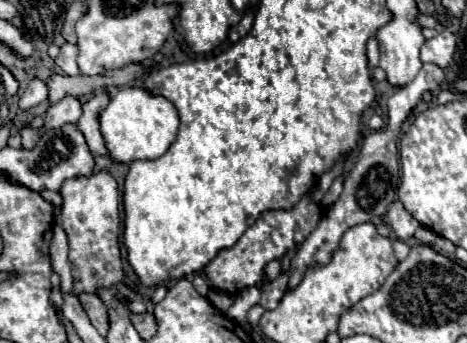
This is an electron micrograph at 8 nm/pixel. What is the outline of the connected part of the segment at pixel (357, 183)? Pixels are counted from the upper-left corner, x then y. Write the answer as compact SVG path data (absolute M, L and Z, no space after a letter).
M423 64L421 72L417 74L417 78L413 82L409 82L405 88L397 90L389 102L389 122L385 128L371 132L369 136L365 136L357 164L353 166L349 178L343 184L343 192L339 196L339 200L329 208L329 212L321 218L319 226L309 234L309 238L303 242L301 250L295 254L295 258L291 260L291 278L289 278L289 288L295 288L307 266L315 266L315 264L327 264L331 260L333 250L337 248L341 236L345 230L349 230L351 226L369 222L375 216L383 216L389 208L389 204L395 200L395 192L399 186L399 156L397 156L397 140L401 134L401 128L405 128L411 112L415 110L415 106L419 104L423 92L437 92L441 90L445 84L445 72L443 68L437 68L435 64Z

